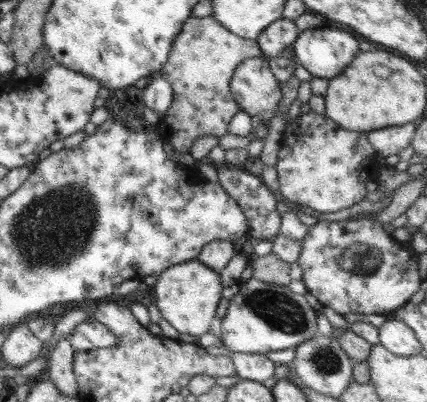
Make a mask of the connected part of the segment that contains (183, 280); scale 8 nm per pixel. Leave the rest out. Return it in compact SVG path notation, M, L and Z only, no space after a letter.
M196 259L172 265L159 274L154 285L156 306L164 320L179 333L202 336L212 330L217 323L217 306L222 296L223 286L219 273Z

